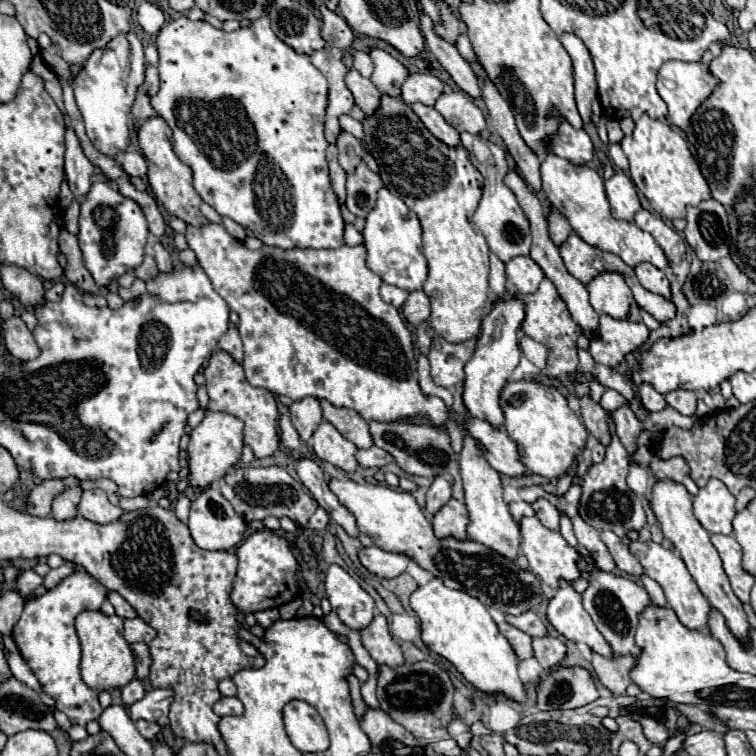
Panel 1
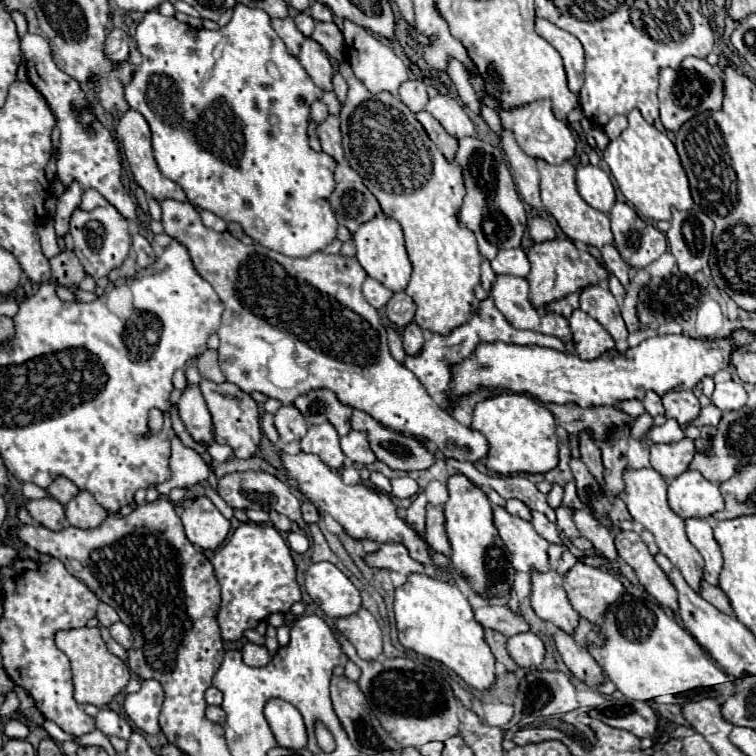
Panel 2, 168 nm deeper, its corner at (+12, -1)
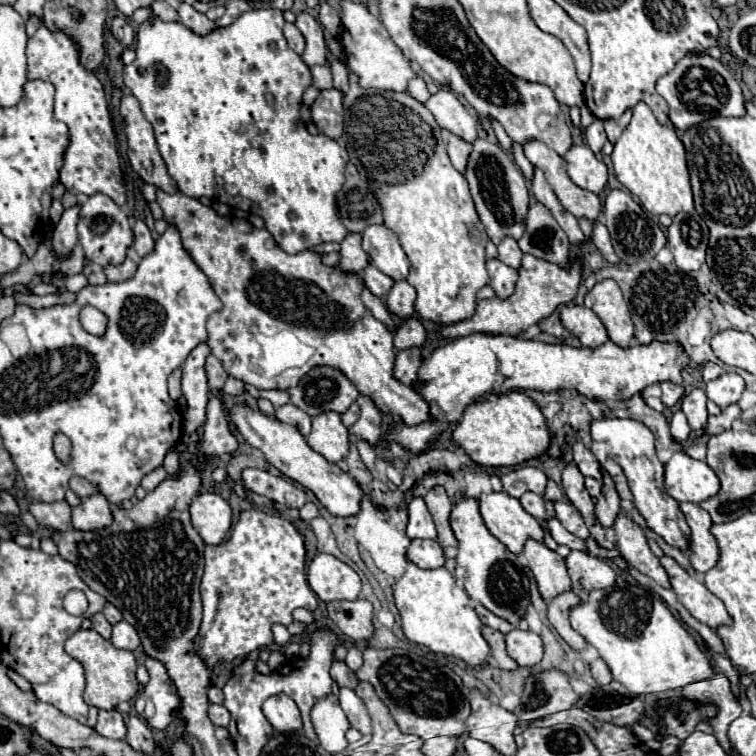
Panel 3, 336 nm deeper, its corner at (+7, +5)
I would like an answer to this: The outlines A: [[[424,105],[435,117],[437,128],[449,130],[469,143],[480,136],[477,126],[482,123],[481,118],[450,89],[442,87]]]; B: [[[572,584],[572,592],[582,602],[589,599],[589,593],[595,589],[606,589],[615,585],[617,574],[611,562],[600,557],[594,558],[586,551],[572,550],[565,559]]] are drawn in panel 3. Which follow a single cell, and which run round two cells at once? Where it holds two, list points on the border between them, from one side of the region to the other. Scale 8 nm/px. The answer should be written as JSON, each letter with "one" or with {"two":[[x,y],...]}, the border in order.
{"A":"one","B":"one"}

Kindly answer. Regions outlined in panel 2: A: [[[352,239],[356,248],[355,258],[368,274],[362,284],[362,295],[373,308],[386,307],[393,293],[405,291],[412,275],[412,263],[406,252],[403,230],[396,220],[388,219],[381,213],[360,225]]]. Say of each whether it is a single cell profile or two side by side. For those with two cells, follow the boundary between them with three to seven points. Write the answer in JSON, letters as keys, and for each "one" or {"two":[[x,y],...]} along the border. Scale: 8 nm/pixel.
{"A":{"two":[[368,277],[373,277],[392,293]]}}

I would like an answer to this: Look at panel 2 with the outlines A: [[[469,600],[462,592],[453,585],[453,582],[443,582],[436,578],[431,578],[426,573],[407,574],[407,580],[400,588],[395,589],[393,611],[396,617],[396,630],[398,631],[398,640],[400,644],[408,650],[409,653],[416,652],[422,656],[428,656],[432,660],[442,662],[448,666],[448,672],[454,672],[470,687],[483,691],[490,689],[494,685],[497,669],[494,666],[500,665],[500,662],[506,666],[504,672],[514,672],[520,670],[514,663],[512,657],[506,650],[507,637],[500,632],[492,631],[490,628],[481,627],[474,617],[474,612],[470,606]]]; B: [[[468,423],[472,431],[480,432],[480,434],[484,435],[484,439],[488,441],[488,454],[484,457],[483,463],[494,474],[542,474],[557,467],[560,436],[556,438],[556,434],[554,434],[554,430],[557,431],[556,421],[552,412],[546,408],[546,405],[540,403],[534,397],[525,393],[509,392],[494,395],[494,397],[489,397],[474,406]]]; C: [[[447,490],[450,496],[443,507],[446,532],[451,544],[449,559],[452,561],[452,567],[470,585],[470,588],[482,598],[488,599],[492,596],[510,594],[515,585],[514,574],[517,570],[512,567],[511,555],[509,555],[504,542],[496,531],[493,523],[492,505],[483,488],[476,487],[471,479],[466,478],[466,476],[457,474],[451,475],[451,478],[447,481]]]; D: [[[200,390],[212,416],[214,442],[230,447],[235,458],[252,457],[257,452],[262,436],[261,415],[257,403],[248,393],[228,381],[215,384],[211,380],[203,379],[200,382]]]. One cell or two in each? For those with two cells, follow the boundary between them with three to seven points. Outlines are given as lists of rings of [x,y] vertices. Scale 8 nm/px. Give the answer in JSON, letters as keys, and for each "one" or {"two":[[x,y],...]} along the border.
{"A":{"two":[[484,629],[483,640],[491,651],[496,664]]},"B":"one","C":"one","D":"one"}

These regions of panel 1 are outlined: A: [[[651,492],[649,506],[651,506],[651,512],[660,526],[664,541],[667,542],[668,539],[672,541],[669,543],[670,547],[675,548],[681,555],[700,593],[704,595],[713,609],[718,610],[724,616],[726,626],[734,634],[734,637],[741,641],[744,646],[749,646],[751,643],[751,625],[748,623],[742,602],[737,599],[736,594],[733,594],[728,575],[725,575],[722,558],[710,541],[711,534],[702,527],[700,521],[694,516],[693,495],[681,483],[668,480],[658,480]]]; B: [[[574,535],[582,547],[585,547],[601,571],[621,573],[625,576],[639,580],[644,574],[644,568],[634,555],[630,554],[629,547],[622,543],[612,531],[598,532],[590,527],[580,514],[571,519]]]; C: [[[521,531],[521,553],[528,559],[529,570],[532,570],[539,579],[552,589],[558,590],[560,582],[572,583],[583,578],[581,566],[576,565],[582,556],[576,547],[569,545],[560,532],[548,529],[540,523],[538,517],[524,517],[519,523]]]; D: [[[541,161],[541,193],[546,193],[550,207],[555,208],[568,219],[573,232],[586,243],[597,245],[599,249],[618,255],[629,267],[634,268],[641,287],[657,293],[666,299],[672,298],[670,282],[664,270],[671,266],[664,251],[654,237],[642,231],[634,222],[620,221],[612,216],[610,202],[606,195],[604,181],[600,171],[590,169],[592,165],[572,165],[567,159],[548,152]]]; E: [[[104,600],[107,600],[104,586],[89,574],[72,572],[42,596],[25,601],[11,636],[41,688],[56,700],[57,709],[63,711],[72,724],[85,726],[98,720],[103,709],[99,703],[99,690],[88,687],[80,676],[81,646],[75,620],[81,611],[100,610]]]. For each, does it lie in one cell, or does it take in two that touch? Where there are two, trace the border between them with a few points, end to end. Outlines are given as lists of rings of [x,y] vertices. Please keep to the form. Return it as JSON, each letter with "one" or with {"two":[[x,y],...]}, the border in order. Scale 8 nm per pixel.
{"A":"one","B":{"two":[[600,532],[599,537],[611,555],[617,570]]},"C":"one","D":{"two":[[634,268],[640,262],[649,262],[662,272]]},"E":"one"}

